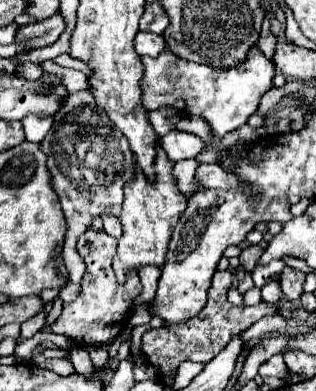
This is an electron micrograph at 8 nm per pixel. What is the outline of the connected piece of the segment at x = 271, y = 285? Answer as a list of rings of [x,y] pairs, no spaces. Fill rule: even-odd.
[[[268,280],[264,286],[262,286],[262,300],[264,302],[270,302],[272,306],[276,306],[278,310],[282,308],[282,290],[280,290],[280,284],[276,280]]]

